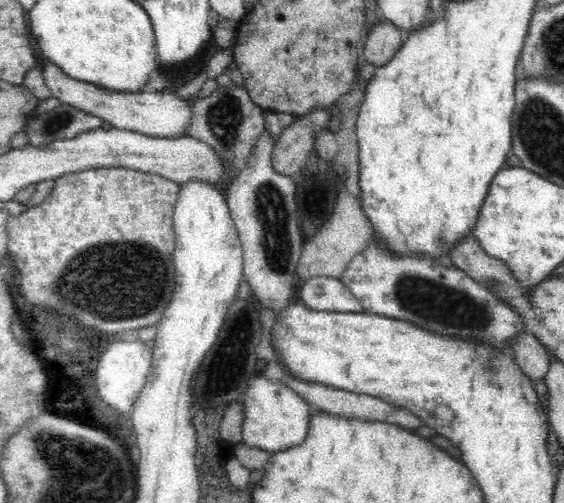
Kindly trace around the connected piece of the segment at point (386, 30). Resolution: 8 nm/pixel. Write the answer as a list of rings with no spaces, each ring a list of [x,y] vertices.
[[[384,17],[381,18],[383,20],[366,33],[362,46],[365,59],[376,67],[387,63],[403,41],[401,33],[397,31],[394,23],[387,21]]]

